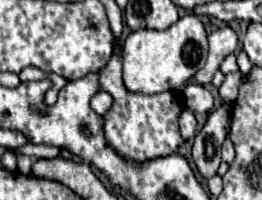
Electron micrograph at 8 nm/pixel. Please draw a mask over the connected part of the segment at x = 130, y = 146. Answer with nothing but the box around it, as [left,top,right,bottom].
[99,51,183,165]

